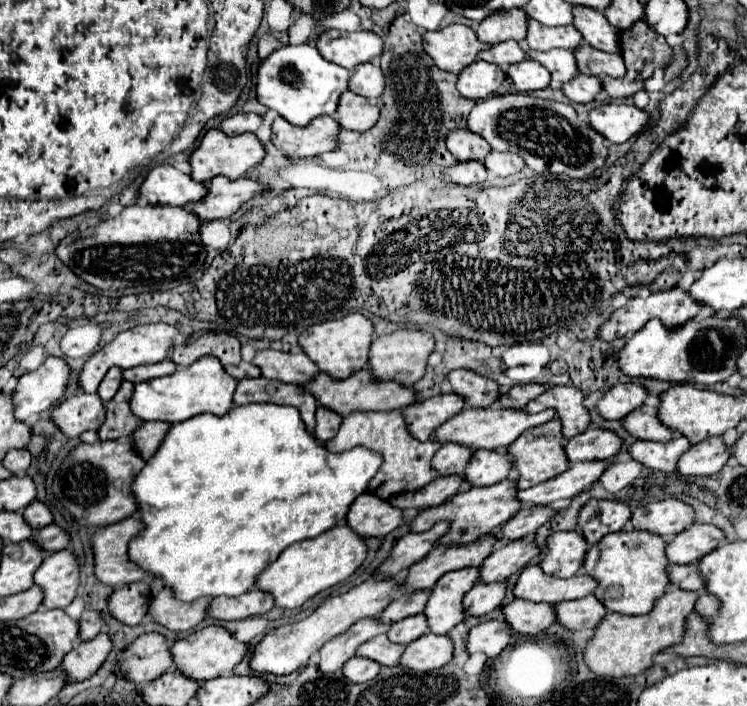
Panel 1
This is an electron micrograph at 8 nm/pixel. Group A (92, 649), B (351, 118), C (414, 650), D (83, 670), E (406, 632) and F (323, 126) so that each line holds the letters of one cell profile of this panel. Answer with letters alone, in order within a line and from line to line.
A D
B
C
E
F

